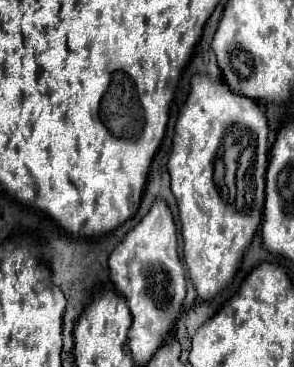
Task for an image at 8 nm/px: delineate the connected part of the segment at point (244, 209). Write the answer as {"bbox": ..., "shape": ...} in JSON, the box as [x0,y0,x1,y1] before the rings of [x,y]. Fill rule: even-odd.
{"bbox":[168,73,268,301],"shape":[[[204,73],[190,79],[190,93],[174,127],[168,173],[180,211],[184,263],[202,301],[212,299],[232,281],[240,267],[244,249],[250,245],[262,221],[264,179],[268,167],[268,133],[266,113],[258,101],[240,97],[240,93],[232,93],[232,89],[228,89],[222,79],[212,79]]]}

